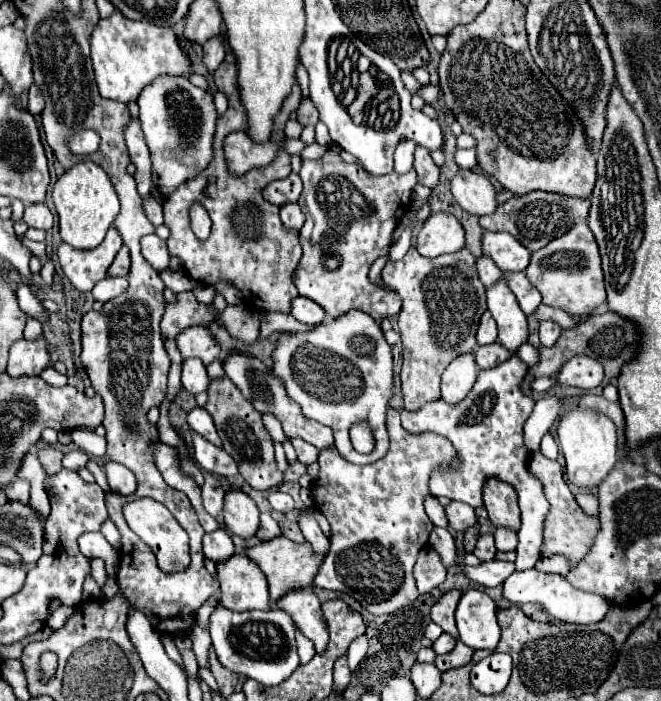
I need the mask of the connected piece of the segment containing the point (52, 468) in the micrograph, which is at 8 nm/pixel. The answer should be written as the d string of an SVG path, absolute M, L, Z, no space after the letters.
M47 447L47 449L39 451L39 461L45 465L47 475L57 473L61 469L61 457L63 457L63 453L55 447Z

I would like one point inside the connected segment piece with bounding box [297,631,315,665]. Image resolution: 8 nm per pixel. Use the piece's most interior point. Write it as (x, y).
(306, 651)

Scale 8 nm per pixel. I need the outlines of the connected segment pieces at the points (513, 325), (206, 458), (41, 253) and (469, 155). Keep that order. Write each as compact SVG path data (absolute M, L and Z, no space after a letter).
M503 277L487 287L487 305L499 327L499 343L515 353L515 349L527 341L527 317L521 313L521 307Z
M193 433L193 457L197 465L211 473L211 475L223 475L223 477L235 477L238 467L231 455L227 455L223 449L211 445L205 437Z
M25 236L20 239L21 243L25 245L35 256L37 256L42 264L49 260L49 255L46 252L46 245L43 242L35 242L27 239Z
M457 148L455 163L459 165L459 169L477 169L477 153L475 153L475 149Z

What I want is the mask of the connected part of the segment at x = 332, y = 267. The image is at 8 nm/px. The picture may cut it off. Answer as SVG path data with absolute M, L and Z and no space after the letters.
M325 151L321 159L305 159L299 177L303 179L299 205L305 213L305 225L299 233L303 257L293 277L299 295L319 303L331 319L351 309L361 309L375 321L397 315L401 299L391 291L375 287L367 273L375 259L389 253L391 233L411 207L417 173L411 169L403 175L375 177L355 163L345 163L341 155Z

